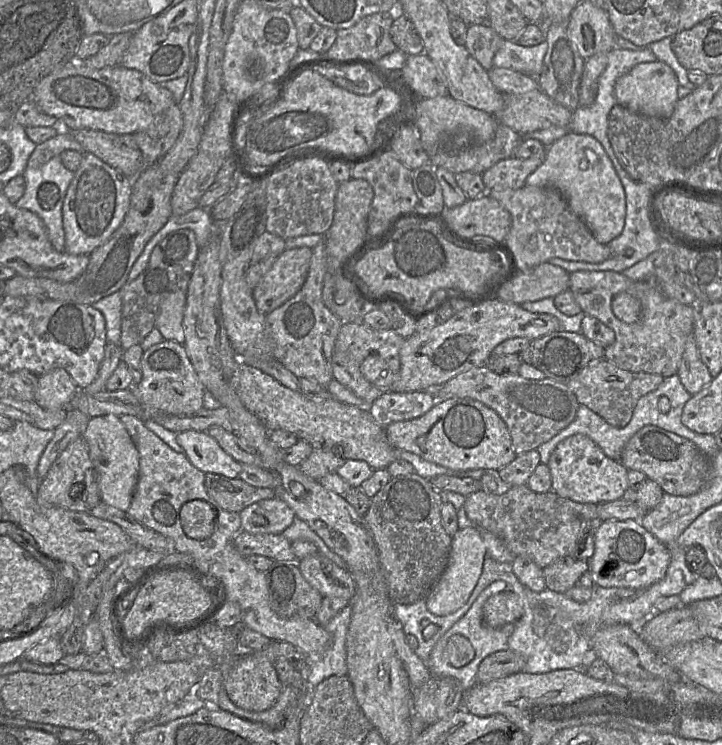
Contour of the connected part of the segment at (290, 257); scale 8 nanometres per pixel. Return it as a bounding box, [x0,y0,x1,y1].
[252,247,312,314]

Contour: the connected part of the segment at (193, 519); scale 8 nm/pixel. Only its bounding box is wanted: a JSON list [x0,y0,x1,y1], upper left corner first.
[180,500,216,540]

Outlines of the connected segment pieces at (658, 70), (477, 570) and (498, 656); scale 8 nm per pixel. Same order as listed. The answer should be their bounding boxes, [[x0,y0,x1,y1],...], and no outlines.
[[614,60,680,117],[424,524,487,616],[477,649,524,684]]

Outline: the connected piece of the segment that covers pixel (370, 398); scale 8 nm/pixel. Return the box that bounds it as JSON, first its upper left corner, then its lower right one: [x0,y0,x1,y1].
[332,323,404,404]

